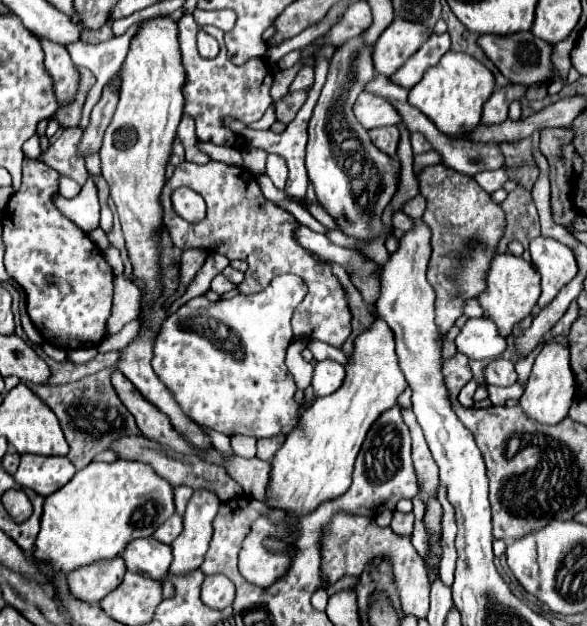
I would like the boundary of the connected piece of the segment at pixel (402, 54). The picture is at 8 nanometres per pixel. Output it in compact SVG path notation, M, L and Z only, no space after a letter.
M393 19L393 23L375 43L373 63L377 73L385 77L393 75L429 37L431 33L423 25L405 19Z

